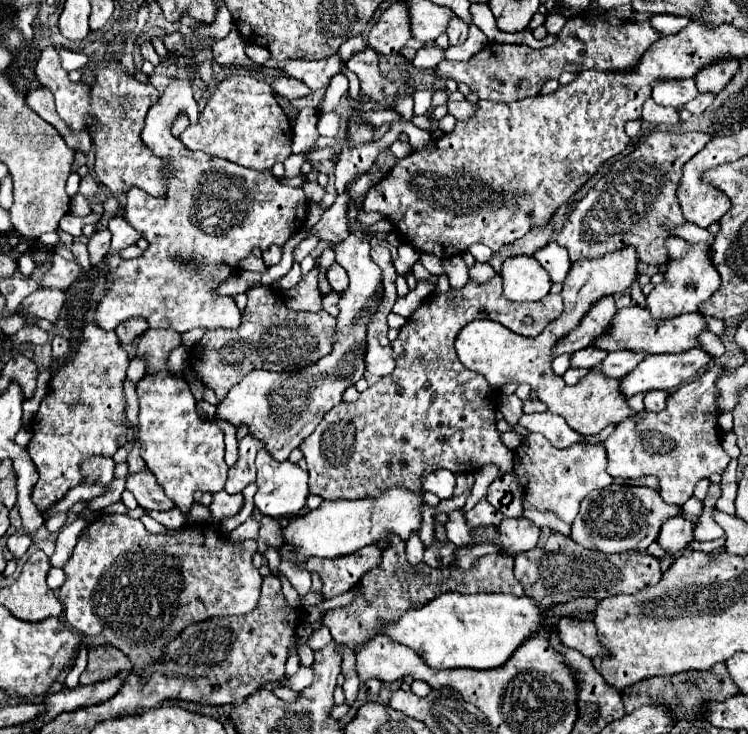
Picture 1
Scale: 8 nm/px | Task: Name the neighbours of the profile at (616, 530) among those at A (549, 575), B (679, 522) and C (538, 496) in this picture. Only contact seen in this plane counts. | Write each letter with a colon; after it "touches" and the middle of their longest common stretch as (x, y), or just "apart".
A: touches (602, 550)
B: touches (663, 523)
C: touches (587, 495)

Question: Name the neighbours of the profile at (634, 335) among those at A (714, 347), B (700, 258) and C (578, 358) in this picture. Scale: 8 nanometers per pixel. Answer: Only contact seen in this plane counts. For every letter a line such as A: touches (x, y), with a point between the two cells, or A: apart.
A: touches (698, 336)
B: touches (668, 317)
C: touches (600, 348)

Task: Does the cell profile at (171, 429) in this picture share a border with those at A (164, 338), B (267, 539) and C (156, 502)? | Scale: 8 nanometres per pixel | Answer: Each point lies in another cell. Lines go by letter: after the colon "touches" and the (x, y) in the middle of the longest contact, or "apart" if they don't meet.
A: touches (155, 373)
B: apart
C: touches (162, 487)

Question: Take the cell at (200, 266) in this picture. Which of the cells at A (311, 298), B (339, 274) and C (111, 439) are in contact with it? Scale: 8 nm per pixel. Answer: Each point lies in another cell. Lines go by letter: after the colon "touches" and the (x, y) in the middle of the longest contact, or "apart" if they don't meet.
A: apart
B: apart
C: touches (103, 328)

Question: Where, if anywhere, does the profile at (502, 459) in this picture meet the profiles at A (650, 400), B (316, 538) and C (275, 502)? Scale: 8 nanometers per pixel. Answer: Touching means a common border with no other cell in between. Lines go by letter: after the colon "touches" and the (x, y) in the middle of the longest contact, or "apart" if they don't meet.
A: apart
B: touches (375, 493)
C: touches (308, 481)

